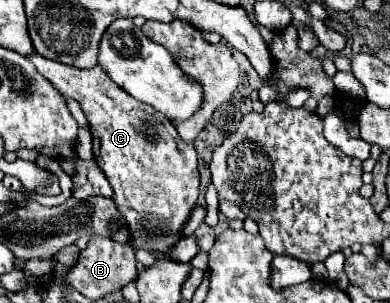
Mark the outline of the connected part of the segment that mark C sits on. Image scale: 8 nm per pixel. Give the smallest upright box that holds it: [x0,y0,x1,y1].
[30,54,200,252]

